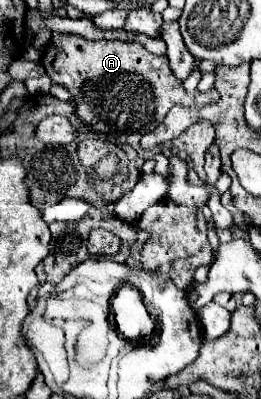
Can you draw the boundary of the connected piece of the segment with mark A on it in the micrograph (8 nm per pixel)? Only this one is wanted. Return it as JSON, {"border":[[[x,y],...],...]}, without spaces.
{"border":[[[52,33],[40,63],[54,83],[60,83],[74,95],[76,115],[82,117],[88,127],[116,143],[132,145],[144,159],[150,159],[150,153],[140,147],[140,137],[152,131],[154,121],[162,121],[172,105],[198,107],[220,99],[216,89],[208,93],[188,93],[172,75],[168,57],[154,55],[138,43],[88,41],[72,33]]]}

